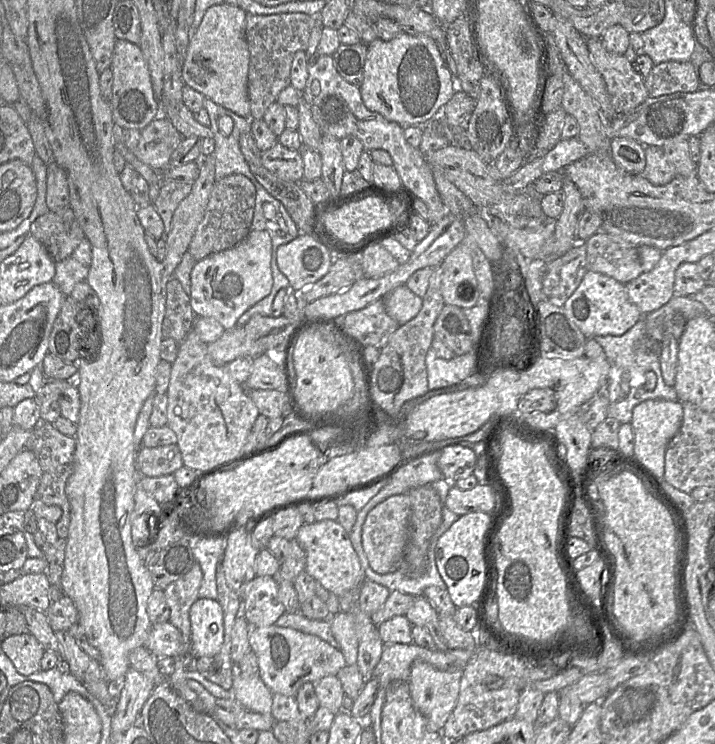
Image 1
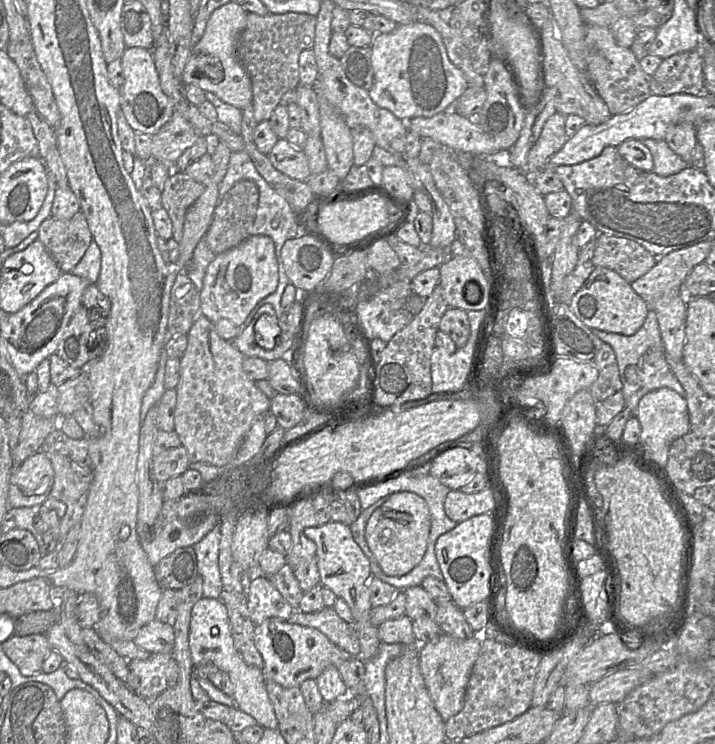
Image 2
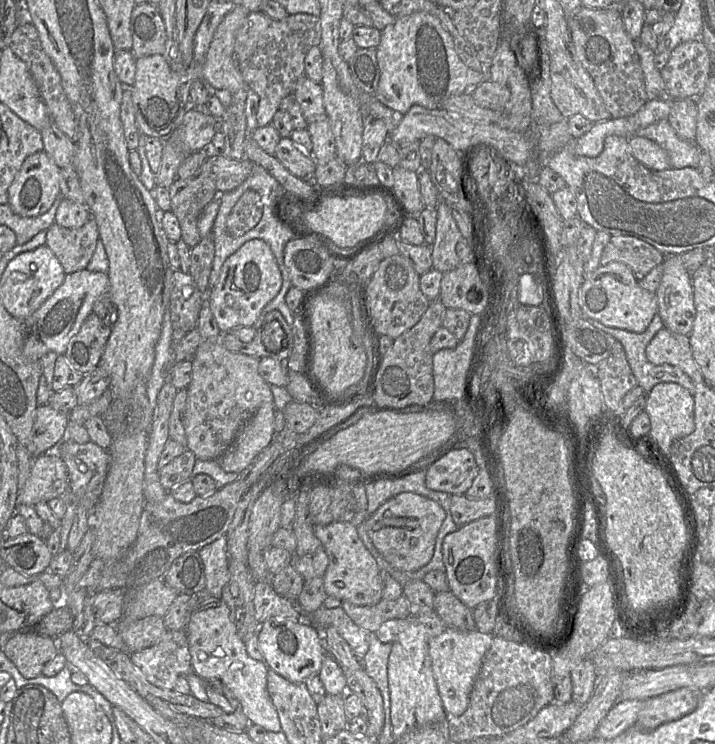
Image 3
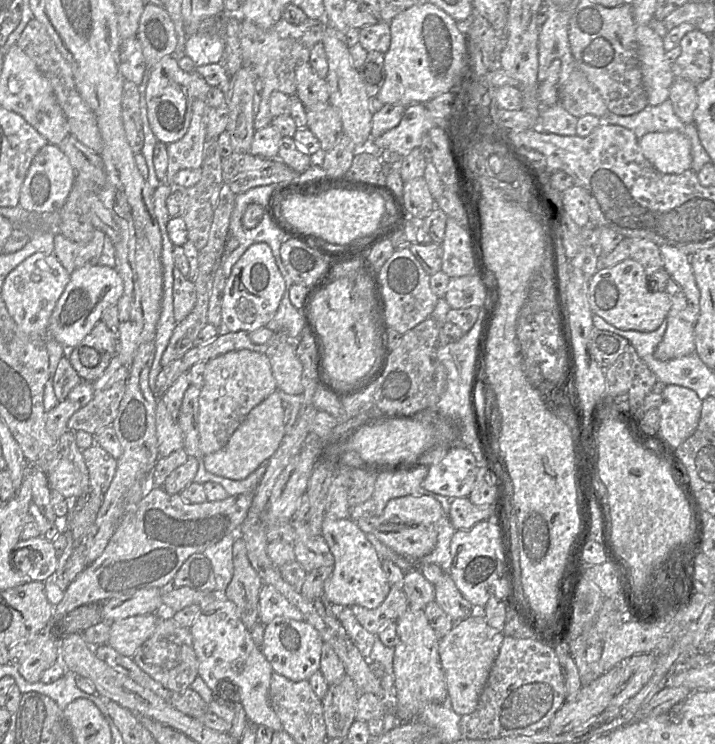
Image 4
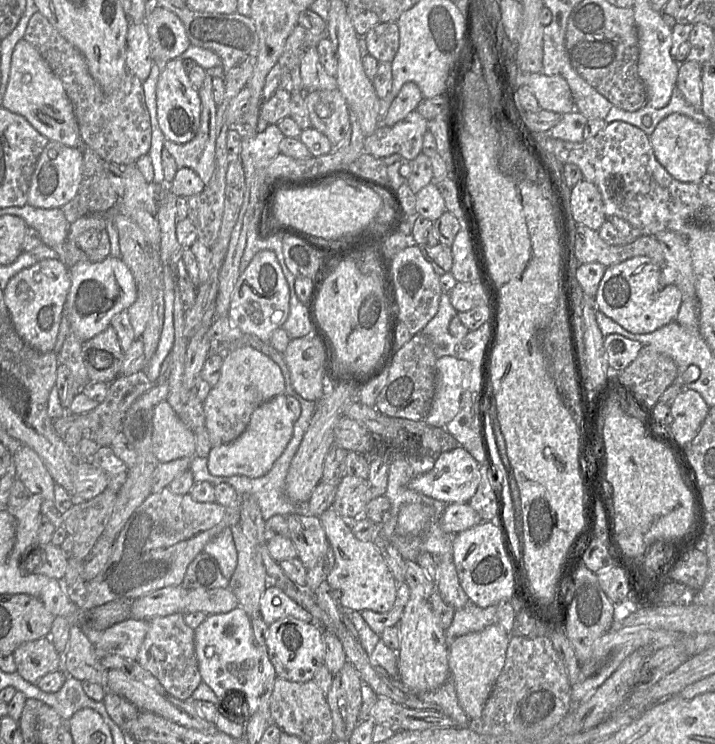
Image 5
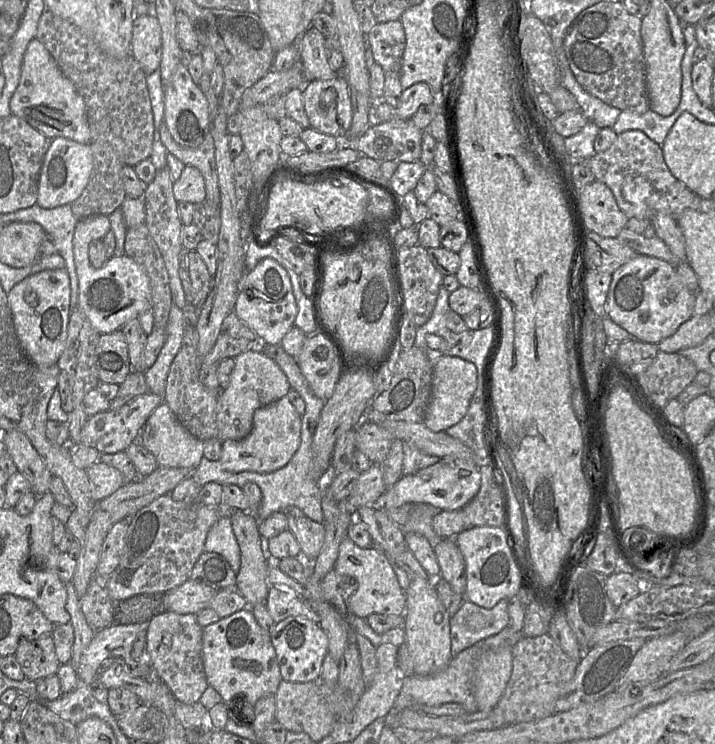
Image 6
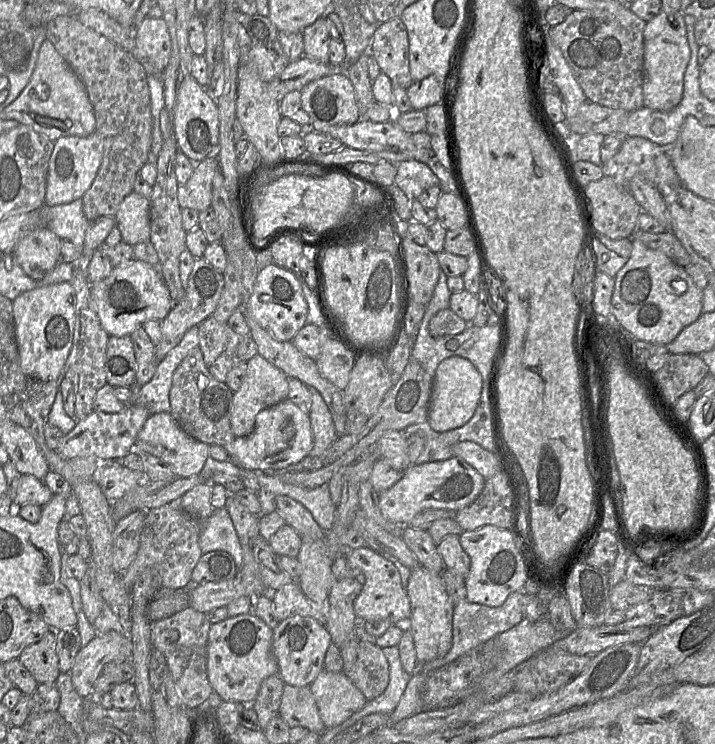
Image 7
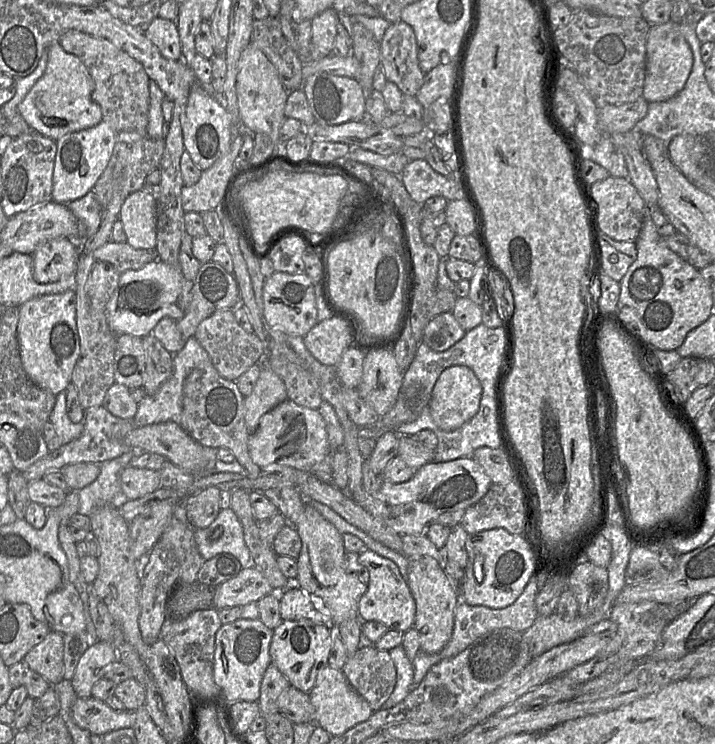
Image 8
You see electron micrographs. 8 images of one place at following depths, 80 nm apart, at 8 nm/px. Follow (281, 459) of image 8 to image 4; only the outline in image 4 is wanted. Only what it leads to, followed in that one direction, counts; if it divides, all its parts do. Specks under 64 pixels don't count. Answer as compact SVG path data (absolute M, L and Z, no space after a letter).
M276 390L254 407L220 450L203 456L208 472L232 480L243 480L267 463L277 451L286 432L279 391Z

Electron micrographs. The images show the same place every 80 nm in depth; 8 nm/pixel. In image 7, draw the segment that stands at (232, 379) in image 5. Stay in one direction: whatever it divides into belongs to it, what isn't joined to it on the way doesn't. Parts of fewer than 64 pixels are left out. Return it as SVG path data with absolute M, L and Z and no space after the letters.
M256 354L246 363L246 375L239 390L234 392L231 413L232 432L237 437L251 434L255 427L255 417L263 409L271 407L287 398L288 378L277 367L261 355Z

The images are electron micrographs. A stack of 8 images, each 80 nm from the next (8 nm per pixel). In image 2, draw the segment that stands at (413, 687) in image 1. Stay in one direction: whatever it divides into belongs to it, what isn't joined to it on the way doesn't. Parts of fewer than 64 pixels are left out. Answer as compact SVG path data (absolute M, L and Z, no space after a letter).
M476 632L475 636L466 640L441 633L435 641L420 647L420 670L433 704L445 722L463 708L467 684L481 645Z

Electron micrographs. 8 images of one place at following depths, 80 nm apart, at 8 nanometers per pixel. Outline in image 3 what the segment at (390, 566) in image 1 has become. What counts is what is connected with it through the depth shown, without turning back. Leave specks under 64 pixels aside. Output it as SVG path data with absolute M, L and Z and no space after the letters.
M402 492L367 516L365 529L375 548L391 567L411 572L419 570L431 560L444 518L445 512L437 502L416 493Z

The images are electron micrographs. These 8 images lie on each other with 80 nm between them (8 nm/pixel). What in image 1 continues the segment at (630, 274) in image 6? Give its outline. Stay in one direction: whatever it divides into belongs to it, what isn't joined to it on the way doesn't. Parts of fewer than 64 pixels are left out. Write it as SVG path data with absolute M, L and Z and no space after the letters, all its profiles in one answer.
M588 271L578 288L564 303L568 318L587 336L621 336L642 317L639 308L630 300L625 284L602 273Z

